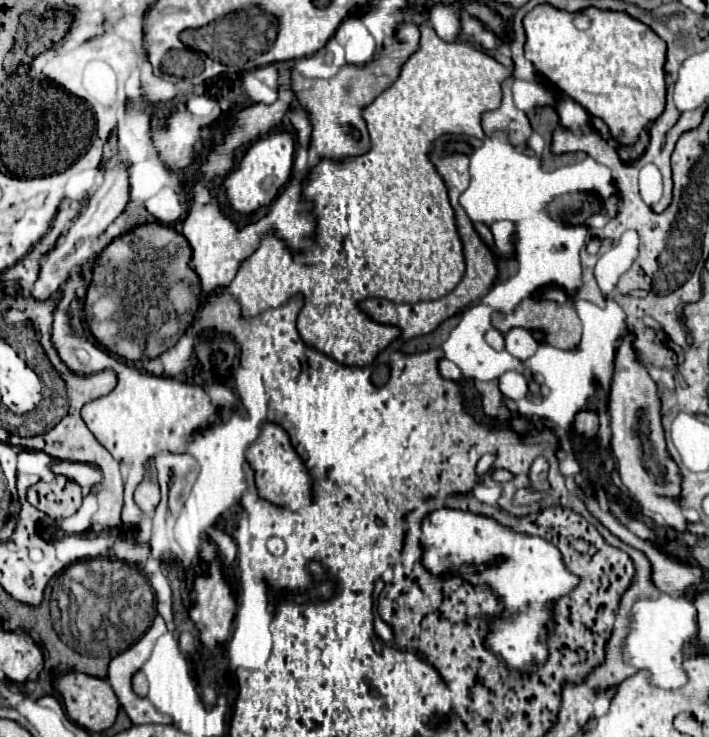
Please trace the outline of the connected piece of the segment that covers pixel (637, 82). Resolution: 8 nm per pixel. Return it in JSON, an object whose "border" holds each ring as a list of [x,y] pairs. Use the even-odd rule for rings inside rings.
{"border":[[[539,4],[523,18],[525,28],[525,58],[533,62],[535,70],[551,82],[555,88],[565,92],[569,98],[579,102],[589,114],[599,116],[611,130],[611,136],[619,144],[635,144],[639,132],[649,128],[653,120],[665,108],[665,42],[643,22],[629,16],[627,12],[587,8],[593,20],[589,30],[579,30],[573,24],[573,14],[551,4]]]}

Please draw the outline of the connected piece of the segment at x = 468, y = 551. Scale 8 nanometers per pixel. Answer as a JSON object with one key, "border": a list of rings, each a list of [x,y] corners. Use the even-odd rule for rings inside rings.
{"border":[[[439,508],[421,522],[421,548],[421,564],[435,574],[435,578],[459,576],[473,586],[487,584],[499,598],[503,612],[489,622],[485,646],[497,654],[511,672],[531,674],[547,662],[547,636],[555,612],[553,602],[579,584],[579,576],[567,570],[559,550],[551,542],[539,536],[519,534],[483,514]]]}

